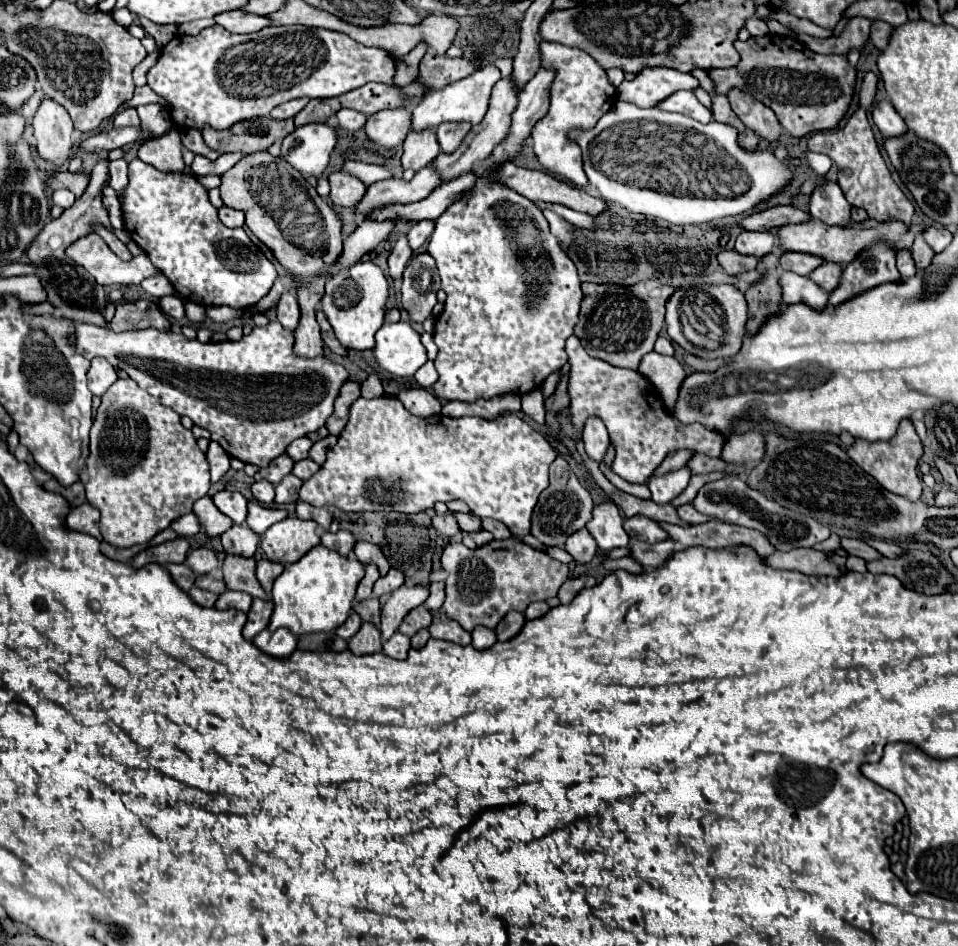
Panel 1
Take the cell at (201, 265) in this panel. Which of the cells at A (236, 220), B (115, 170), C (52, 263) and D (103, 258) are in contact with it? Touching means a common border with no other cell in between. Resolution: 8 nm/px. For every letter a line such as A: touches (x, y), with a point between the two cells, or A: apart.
A: touches (224, 224)
B: touches (127, 180)
C: touches (128, 233)
D: touches (150, 260)

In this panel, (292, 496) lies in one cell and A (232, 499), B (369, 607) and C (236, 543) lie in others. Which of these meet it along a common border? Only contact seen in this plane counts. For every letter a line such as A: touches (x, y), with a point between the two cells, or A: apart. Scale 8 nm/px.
A: apart
B: apart
C: apart

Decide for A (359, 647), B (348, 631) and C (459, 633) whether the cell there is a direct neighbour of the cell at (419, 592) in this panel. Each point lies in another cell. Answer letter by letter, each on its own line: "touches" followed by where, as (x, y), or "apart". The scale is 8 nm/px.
A: touches (380, 634)
B: apart
C: apart

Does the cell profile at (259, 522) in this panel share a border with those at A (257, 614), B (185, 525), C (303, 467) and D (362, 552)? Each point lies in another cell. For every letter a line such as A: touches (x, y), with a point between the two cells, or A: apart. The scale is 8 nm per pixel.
A: apart
B: apart
C: apart
D: apart

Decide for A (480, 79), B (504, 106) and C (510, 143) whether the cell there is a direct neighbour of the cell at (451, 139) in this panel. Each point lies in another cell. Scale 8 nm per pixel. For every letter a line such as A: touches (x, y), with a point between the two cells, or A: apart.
A: touches (453, 122)
B: touches (460, 145)
C: apart

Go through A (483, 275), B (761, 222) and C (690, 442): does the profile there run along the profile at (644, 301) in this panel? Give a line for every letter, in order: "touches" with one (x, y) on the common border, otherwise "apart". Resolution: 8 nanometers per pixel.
A: touches (579, 307)
B: apart
C: touches (601, 358)

